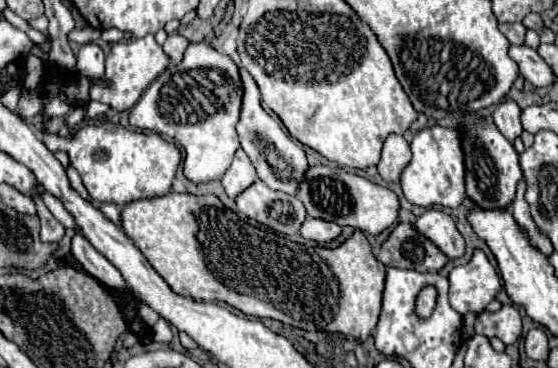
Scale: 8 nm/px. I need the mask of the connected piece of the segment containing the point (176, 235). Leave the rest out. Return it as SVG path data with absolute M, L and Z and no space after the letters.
M168 193L164 197L138 199L124 205L122 231L178 295L190 295L196 301L226 301L244 315L270 317L304 331L344 333L358 341L366 341L376 329L386 267L374 257L362 231L354 231L354 235L336 249L320 245L306 247L290 241L286 235L246 223L226 209L216 195L196 197L188 193Z

